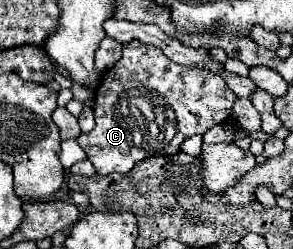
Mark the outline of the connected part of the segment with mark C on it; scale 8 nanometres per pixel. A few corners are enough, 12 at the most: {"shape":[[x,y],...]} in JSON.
{"shape":[[129,41],[77,141],[97,175],[227,121],[221,75]]}

